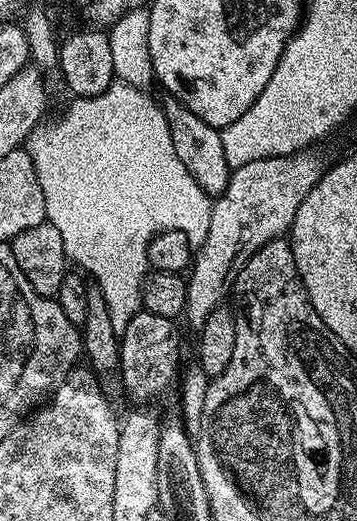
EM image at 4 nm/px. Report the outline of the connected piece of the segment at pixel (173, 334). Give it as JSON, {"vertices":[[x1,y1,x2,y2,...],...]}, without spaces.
{"vertices":[[139,310,127,324,127,329,122,329,119,342,119,374,123,377,123,391,128,397,135,400,151,400,159,396,171,383,176,383,179,368,179,332,175,320,161,318,161,314,149,314]]}

